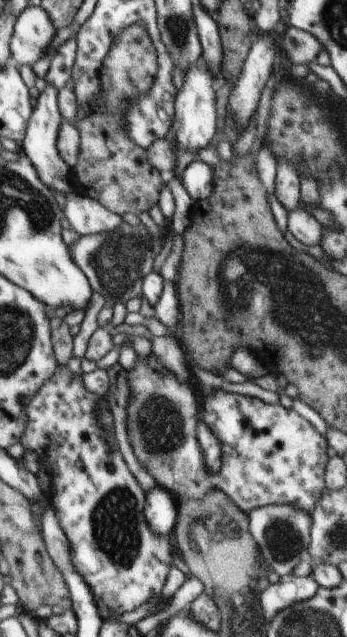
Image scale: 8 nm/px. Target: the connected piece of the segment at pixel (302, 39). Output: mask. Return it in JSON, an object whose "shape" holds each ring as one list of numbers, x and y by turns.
{"shape":[[289,26,285,31,282,48,293,64,310,64,323,49,322,43,312,33,295,26]]}

